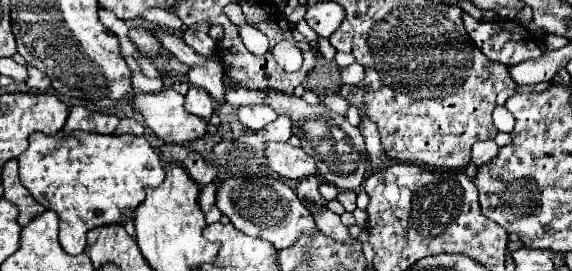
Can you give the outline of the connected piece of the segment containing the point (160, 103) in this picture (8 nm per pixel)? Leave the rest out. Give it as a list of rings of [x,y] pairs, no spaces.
[[[175,90],[135,94],[131,106],[165,144],[185,144],[203,138],[207,132],[207,122],[187,114],[183,108],[183,96]]]

